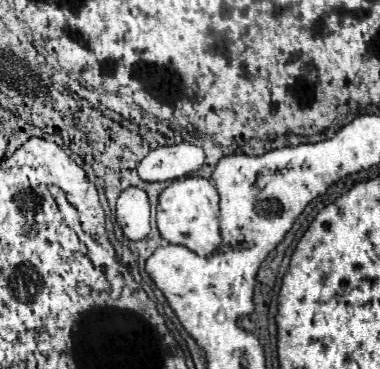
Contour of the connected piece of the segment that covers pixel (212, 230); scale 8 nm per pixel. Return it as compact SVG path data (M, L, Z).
M194 175L194 177L176 179L174 183L170 183L160 195L156 221L158 221L160 235L168 243L188 247L190 251L194 251L200 257L212 255L222 245L222 237L220 237L220 195L216 193L216 187L212 185L210 179Z

